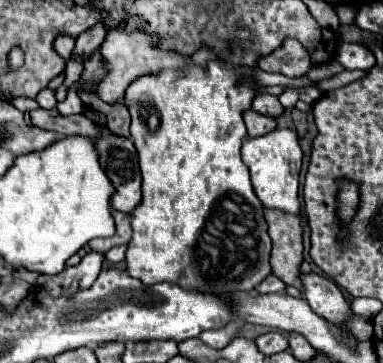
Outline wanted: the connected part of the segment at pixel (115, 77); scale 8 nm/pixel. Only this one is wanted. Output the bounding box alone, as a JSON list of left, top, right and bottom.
[98,30,188,104]

